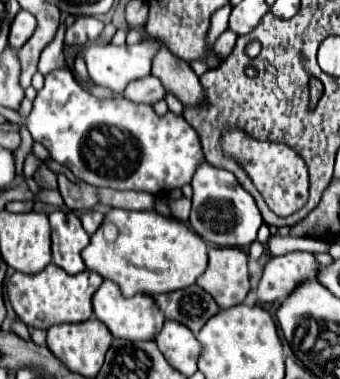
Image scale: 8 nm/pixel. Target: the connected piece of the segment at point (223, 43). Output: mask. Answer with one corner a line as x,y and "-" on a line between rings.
231,29
223,31
223,33
219,35
219,39
217,39
215,51
217,51
221,57
227,57
227,55
233,51
233,47
235,47
237,37
239,37
239,35
237,35
237,33
231,33

